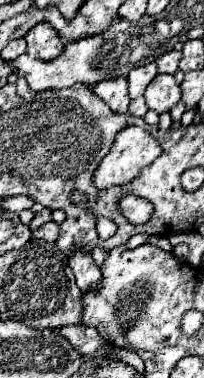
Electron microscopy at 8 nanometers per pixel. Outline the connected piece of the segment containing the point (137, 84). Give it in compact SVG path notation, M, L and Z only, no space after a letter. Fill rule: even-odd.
M149 63L149 65L143 65L143 67L135 67L127 77L127 81L129 81L129 97L131 99L141 97L155 75L157 75L157 65L155 63Z

